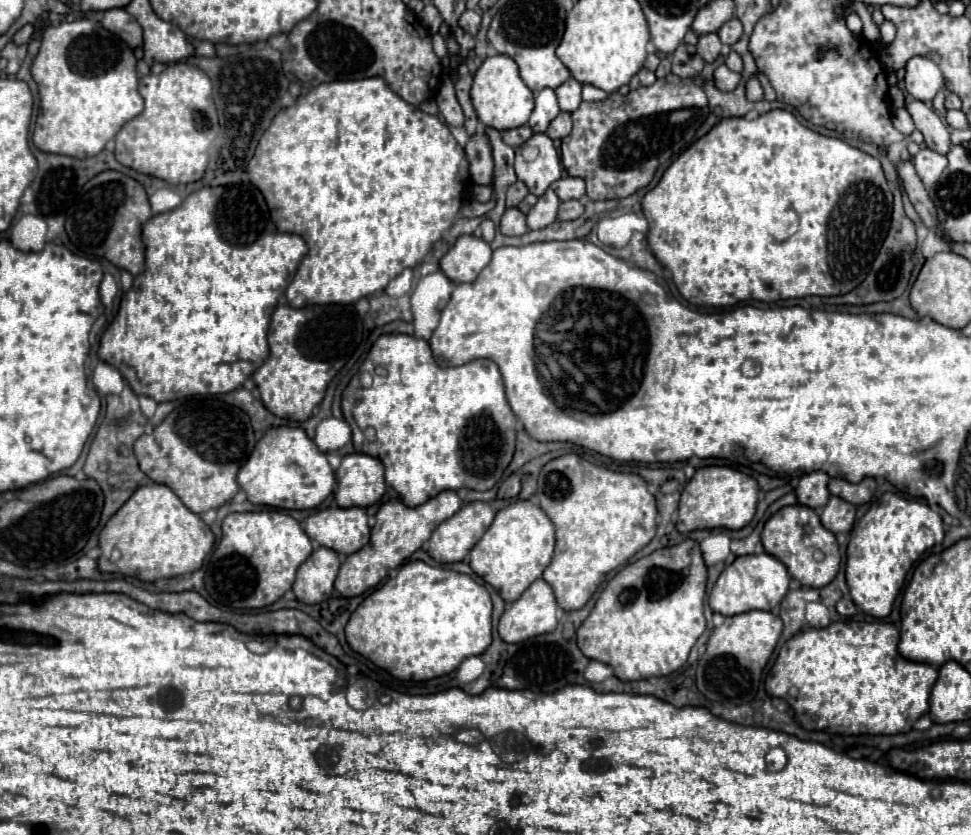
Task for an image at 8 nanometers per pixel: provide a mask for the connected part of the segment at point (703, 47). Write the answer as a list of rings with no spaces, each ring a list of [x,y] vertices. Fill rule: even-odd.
[[[708,33],[708,35],[704,35],[704,37],[698,39],[696,49],[698,49],[700,57],[702,57],[706,63],[712,63],[712,61],[716,61],[716,57],[720,55],[722,43],[720,43],[720,39],[718,39],[716,33]]]

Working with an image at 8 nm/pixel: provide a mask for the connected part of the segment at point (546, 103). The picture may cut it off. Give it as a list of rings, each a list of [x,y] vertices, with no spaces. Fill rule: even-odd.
[[[542,89],[536,93],[536,99],[534,99],[534,111],[530,115],[530,121],[528,125],[532,127],[534,133],[544,133],[550,125],[550,121],[560,113],[560,107],[558,107],[558,101],[556,101],[556,95],[552,89]]]

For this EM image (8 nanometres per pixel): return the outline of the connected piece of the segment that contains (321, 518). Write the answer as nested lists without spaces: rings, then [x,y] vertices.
[[[332,507],[316,511],[304,521],[304,531],[318,545],[342,555],[360,551],[370,539],[368,519],[360,507]]]

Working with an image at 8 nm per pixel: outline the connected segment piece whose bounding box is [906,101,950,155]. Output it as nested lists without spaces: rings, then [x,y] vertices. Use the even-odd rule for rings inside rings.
[[[910,101],[906,109],[912,115],[916,129],[924,135],[924,143],[928,145],[928,149],[946,155],[950,149],[950,131],[934,113],[934,109],[922,101]]]

